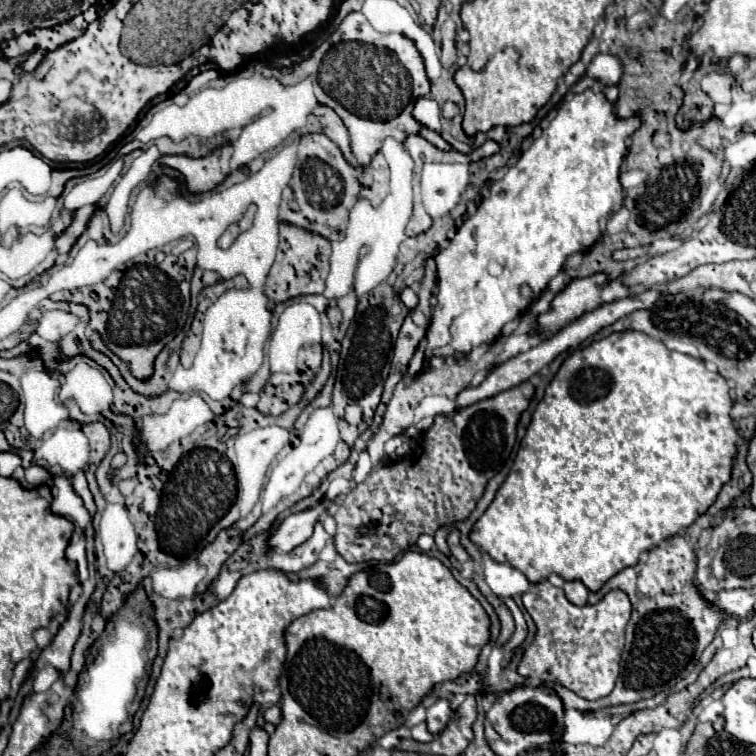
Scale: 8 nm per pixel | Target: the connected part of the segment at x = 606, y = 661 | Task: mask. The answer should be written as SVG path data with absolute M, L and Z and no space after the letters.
M541 580L537 584L531 584L529 592L525 592L523 596L523 604L525 604L525 610L531 614L537 626L537 632L533 642L525 648L519 660L517 672L525 678L539 678L545 684L559 682L587 700L597 700L607 696L613 690L615 680L619 676L619 660L625 646L625 626L631 618L629 596L625 596L625 592L621 590L611 590L597 604L575 606L565 598L565 592L561 588L553 586L549 580Z

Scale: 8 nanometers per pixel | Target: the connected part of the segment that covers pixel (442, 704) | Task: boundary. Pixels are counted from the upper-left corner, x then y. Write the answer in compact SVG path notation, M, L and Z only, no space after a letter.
M439 698L433 706L427 708L427 728L429 728L429 732L439 734L447 726L449 718L451 718L449 702L445 698Z

